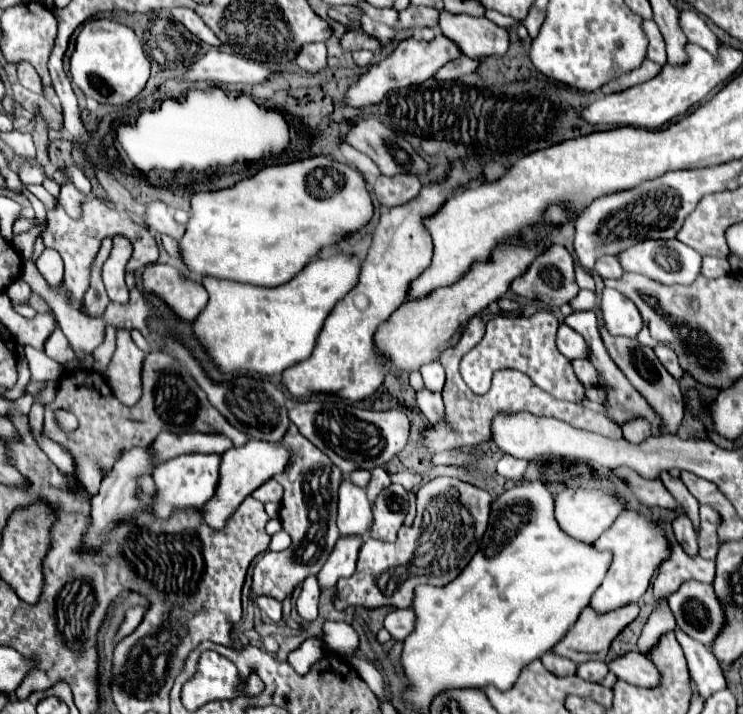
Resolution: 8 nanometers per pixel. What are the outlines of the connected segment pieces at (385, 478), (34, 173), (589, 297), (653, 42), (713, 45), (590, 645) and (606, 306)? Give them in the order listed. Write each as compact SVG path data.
M377 467L373 469L373 475L371 475L371 481L367 485L367 495L369 499L373 501L377 497L377 493L381 493L385 487L391 485L391 479L389 479L389 473L383 469L383 467Z
M21 163L19 165L19 179L21 179L21 183L43 183L43 173L29 163Z
M581 289L579 295L569 305L573 307L573 311L591 311L595 307L595 295L591 291Z
M643 21L643 29L649 37L649 51L647 51L647 59L655 61L655 63L661 63L665 65L667 61L667 53L665 53L665 41L663 41L663 35L657 27L655 21Z
M681 11L681 29L685 31L685 35L691 43L707 49L713 57L717 55L719 39L711 33L711 29L707 27L707 23L703 21L703 17L697 11Z
M629 603L625 607L619 607L617 611L607 611L607 613L597 613L593 607L585 607L577 623L567 631L567 635L553 647L555 653L565 655L567 659L573 659L575 663L585 663L585 661L605 661L607 651L611 641L639 615L639 605Z
M603 289L601 313L611 335L635 337L643 329L643 317L635 303L615 289Z

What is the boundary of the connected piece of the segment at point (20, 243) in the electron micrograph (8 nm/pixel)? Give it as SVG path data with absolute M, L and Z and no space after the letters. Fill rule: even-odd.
M33 227L33 229L29 229L29 231L13 237L13 247L15 247L15 251L17 251L23 259L31 259L31 257L33 257L33 245L35 245L37 235L39 235L39 233L37 233L35 227Z

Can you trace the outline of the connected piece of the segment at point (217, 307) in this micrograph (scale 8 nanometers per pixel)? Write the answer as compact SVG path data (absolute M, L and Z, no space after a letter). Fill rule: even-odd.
M333 253L325 259L311 261L297 277L279 287L257 287L241 285L237 281L225 281L215 277L203 277L203 285L209 293L209 303L195 319L193 333L207 349L213 363L223 373L255 373L261 377L273 377L287 367L307 359L313 353L315 341L323 329L327 315L333 311L335 303L341 301L357 283L361 273L361 259L353 253Z

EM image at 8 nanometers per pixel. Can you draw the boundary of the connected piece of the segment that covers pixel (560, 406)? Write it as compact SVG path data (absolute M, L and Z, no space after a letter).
M471 317L463 329L463 335L459 339L459 343L455 347L449 347L441 353L439 361L447 373L447 381L445 381L445 387L443 387L443 401L445 401L445 421L439 423L439 425L433 425L433 427L427 427L421 431L421 443L423 447L427 449L427 455L435 455L431 459L433 465L447 465L447 467L461 467L461 465L471 465L471 463L477 463L477 459L481 459L481 453L465 453L465 451L453 451L451 447L459 447L459 445L477 445L477 443L489 443L491 441L491 421L497 413L531 413L535 417L555 417L555 419L561 419L565 423L569 423L571 427L577 427L577 429L585 429L585 431L593 431L593 433L599 433L603 437L609 437L609 439L621 439L623 433L621 429L609 421L603 413L597 413L597 411L591 411L591 409L583 409L575 403L569 403L569 401L559 401L559 399L553 399L551 395L547 395L545 391L541 391L525 373L519 373L519 371L513 371L513 369L503 369L503 371L497 371L493 375L493 387L487 395L473 395L473 391L469 391L469 387L465 385L465 381L461 379L461 373L459 373L459 361L461 357L471 351L479 341L481 337L485 335L485 323L481 321L481 317Z

